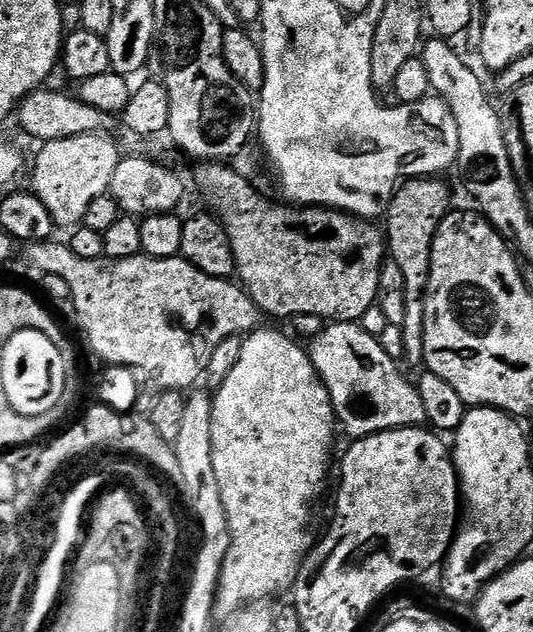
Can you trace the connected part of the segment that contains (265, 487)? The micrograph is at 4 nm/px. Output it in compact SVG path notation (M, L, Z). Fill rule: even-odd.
M256 328L243 338L241 356L237 359L237 365L233 372L225 376L225 380L213 394L213 428L212 428L212 458L213 469L217 472L220 481L221 496L225 510L225 522L231 534L231 547L228 550L220 574L219 589L215 593L214 613L234 616L240 610L252 605L263 604L274 594L282 590L290 591L296 585L299 578L299 569L303 566L303 557L311 546L311 509L315 501L323 494L327 486L327 477L331 474L331 449L335 446L335 426L337 430L337 415L335 406L331 403L331 391L326 384L319 379L314 364L311 363L311 355L303 350L291 338L286 338L279 330L263 330Z

